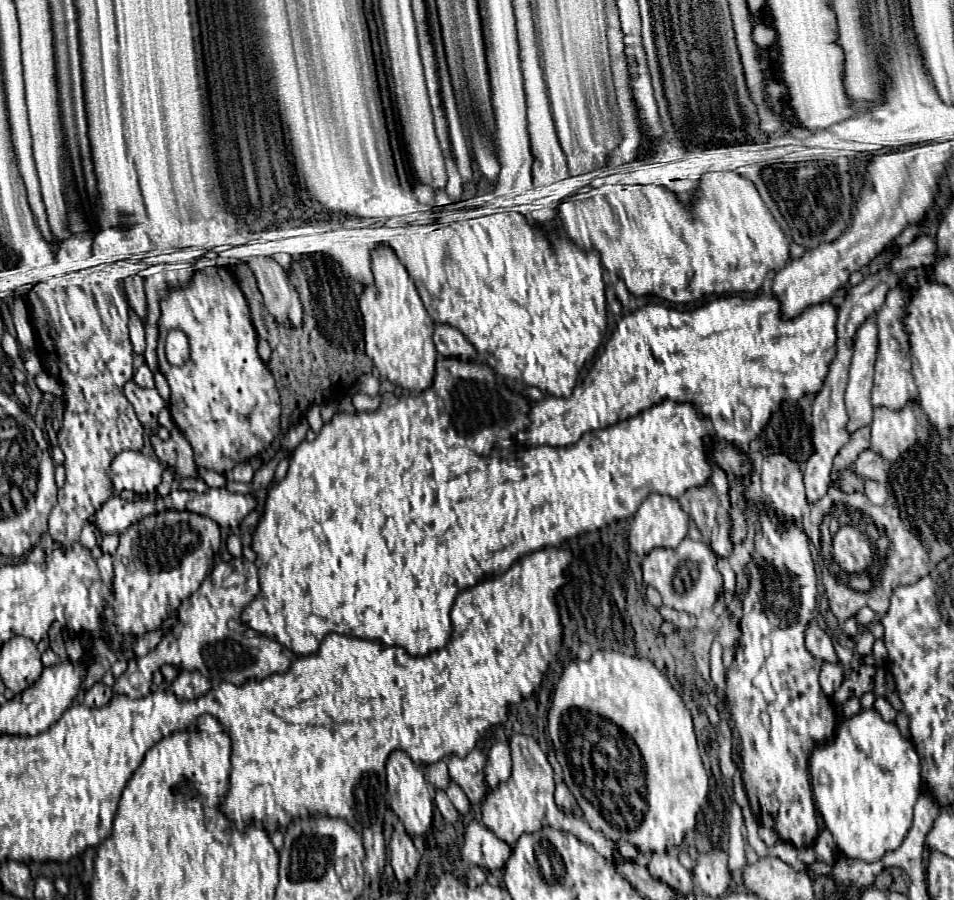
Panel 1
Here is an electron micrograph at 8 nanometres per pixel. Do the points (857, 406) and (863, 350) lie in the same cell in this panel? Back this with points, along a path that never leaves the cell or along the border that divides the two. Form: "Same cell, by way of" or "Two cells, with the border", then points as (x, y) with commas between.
Same cell, by way of (856, 378)

